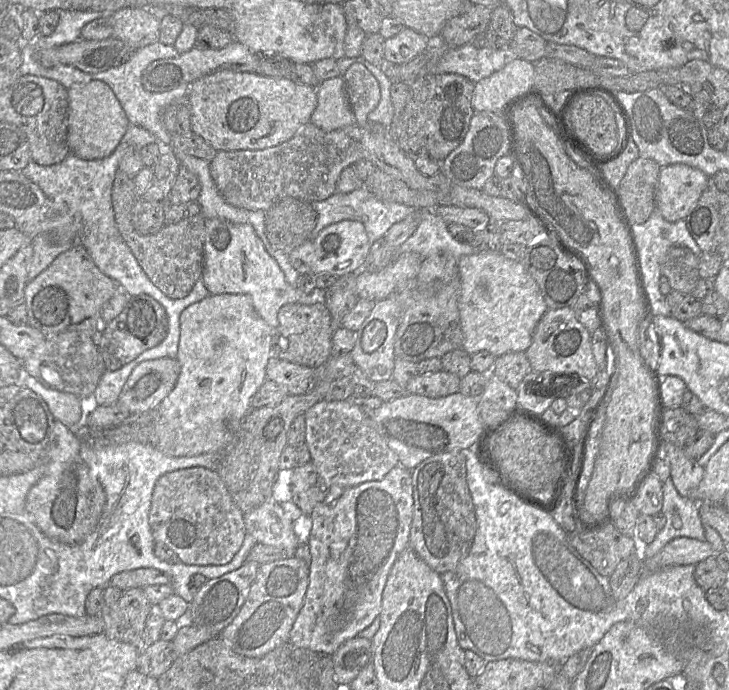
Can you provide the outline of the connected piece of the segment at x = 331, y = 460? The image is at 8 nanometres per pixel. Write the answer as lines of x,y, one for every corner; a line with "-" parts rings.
324,399
305,411
304,415
305,442
323,489
332,486
354,487
369,481
379,481
398,465
396,453
379,434
371,417
353,403

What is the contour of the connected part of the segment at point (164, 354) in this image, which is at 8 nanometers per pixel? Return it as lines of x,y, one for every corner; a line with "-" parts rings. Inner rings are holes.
130,125
115,150
105,158
84,160
70,153
61,162
49,166
39,165
31,159
21,171
25,177
37,184
48,198
65,203
72,212
81,215
82,228
79,231
79,241
77,242
85,247
94,264
103,274
117,282
121,291
129,297
138,295
152,297
165,309
168,317
168,333
162,342
144,351
120,369
104,372
93,393
93,402
98,406
112,406
118,402
128,377
138,364
159,358
175,358
180,338
180,315
182,311
210,295
200,278
184,298
168,298
149,279
116,228
111,192
120,161
128,146
141,149
143,146
155,142
157,140
152,133
144,128

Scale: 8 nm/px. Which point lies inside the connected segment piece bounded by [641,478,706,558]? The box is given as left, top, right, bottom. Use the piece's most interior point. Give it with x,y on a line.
682,516

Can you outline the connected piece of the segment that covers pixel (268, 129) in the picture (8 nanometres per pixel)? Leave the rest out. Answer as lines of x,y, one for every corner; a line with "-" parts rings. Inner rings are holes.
222,70
192,82
189,86
187,104
193,133
202,137
216,151
262,150
288,141
310,122
317,106
317,88
297,84
288,78

